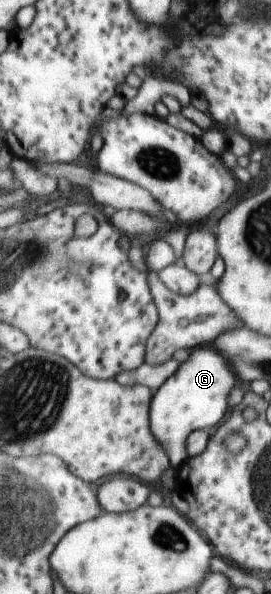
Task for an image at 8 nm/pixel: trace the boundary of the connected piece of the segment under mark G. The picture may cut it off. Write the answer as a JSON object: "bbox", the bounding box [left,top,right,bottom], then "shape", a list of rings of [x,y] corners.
{"bbox":[152,346,237,469],"shape":[[[203,346],[191,351],[182,370],[171,378],[153,400],[152,432],[172,459],[172,466],[181,469],[189,460],[188,442],[197,430],[214,431],[227,416],[229,394],[237,383],[237,376],[228,359],[213,346]]]}

